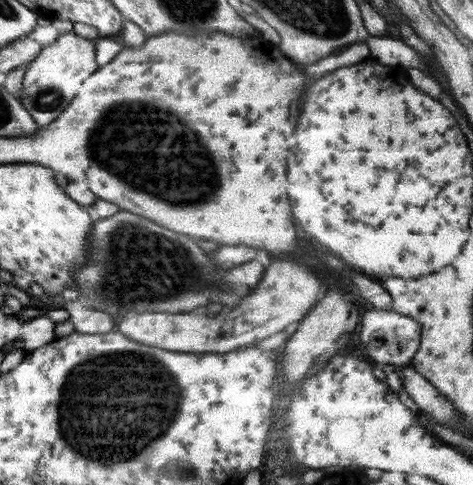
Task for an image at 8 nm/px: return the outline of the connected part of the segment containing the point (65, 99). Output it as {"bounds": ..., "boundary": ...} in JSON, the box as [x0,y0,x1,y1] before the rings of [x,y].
{"bounds":[19,31,98,126],"boundary":[[[74,31],[61,34],[27,65],[19,101],[38,126],[46,126],[62,114],[62,111],[79,93],[83,82],[98,67],[94,40],[80,37]]]}

